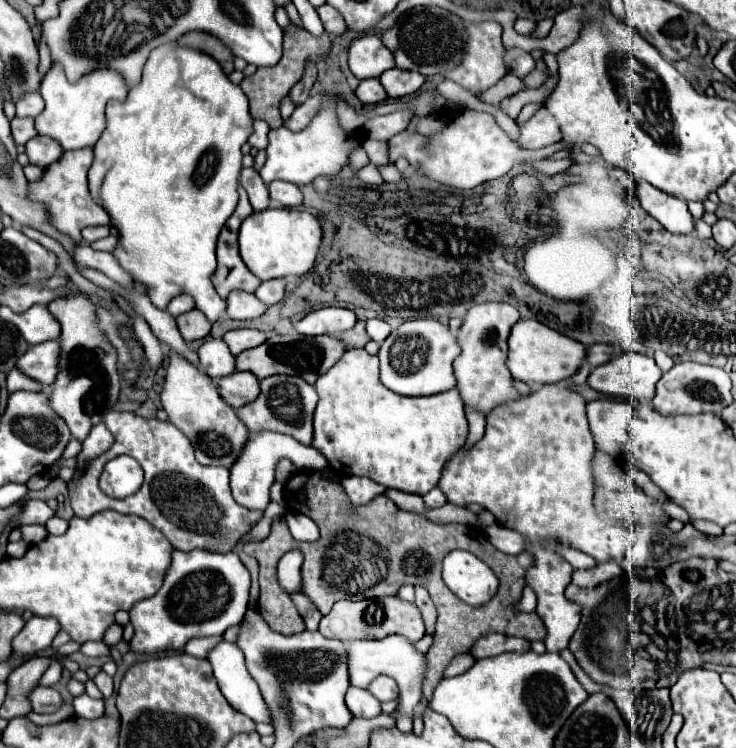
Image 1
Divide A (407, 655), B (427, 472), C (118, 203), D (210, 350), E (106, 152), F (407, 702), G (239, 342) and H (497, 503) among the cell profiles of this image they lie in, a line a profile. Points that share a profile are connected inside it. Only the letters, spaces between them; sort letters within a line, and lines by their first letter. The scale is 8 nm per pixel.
A F
B
C E
D
G
H

